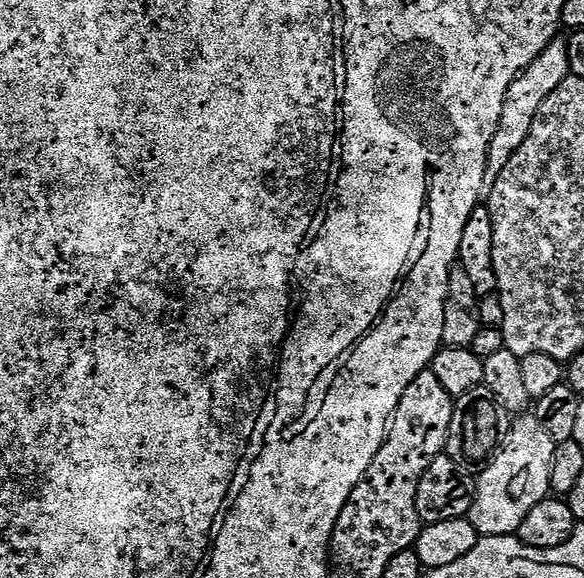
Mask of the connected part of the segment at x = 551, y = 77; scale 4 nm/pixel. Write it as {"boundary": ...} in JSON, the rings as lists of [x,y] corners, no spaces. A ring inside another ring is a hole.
{"boundary":[[[556,35],[549,43],[549,47],[545,47],[545,51],[541,51],[541,55],[537,55],[537,59],[533,59],[533,63],[529,63],[527,70],[519,74],[516,81],[509,87],[509,95],[505,95],[501,123],[493,135],[493,143],[487,152],[485,179],[488,183],[495,182],[503,168],[509,163],[509,159],[513,159],[517,147],[521,147],[521,143],[525,143],[529,129],[533,127],[535,116],[541,111],[541,103],[545,103],[545,99],[549,99],[561,87],[561,83],[568,75],[567,43],[562,36]]]}

